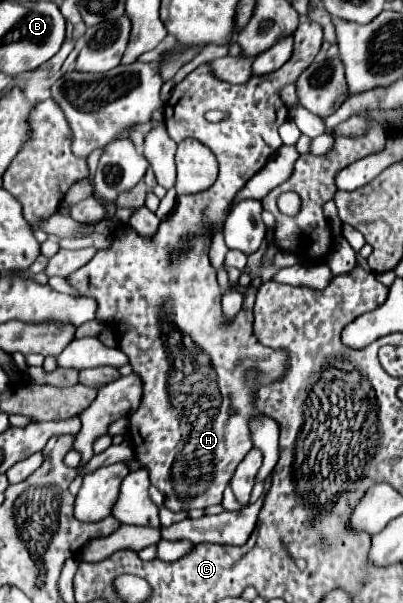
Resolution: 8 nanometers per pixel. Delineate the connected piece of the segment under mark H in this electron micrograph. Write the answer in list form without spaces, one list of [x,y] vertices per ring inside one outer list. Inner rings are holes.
[[[306,21],[300,23],[294,31],[294,51],[292,57],[276,71],[266,75],[252,75],[242,85],[230,85],[218,79],[208,63],[196,67],[184,81],[176,83],[172,97],[164,105],[164,121],[168,133],[174,141],[184,137],[194,137],[202,141],[218,159],[220,177],[216,183],[194,195],[180,195],[176,199],[174,211],[162,219],[158,231],[152,237],[140,237],[132,227],[122,235],[114,237],[108,249],[96,251],[94,259],[66,277],[66,283],[84,297],[92,297],[98,303],[96,321],[106,325],[116,325],[120,335],[118,347],[130,357],[132,369],[144,381],[144,397],[136,413],[130,415],[130,435],[136,449],[136,459],[150,469],[152,485],[164,493],[164,507],[168,509],[206,509],[222,501],[226,483],[230,481],[234,469],[252,449],[250,435],[246,431],[246,419],[254,413],[250,405],[250,391],[244,385],[244,371],[248,367],[262,369],[260,383],[268,385],[288,371],[288,353],[284,349],[262,347],[252,337],[252,313],[240,311],[230,325],[224,325],[220,315],[222,289],[216,283],[216,271],[208,261],[208,249],[212,243],[214,229],[224,227],[224,221],[230,213],[232,201],[246,181],[260,171],[268,157],[282,147],[278,137],[278,127],[288,119],[288,107],[280,99],[280,89],[296,79],[312,65],[316,53],[322,45],[322,27],[318,23]],[[210,109],[226,111],[228,117],[220,123],[208,123],[204,113]],[[210,363],[218,379],[210,379]],[[178,429],[178,445],[172,449],[172,431]]]

